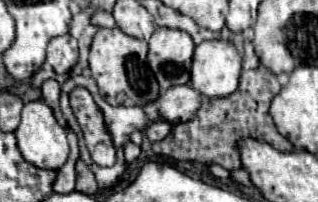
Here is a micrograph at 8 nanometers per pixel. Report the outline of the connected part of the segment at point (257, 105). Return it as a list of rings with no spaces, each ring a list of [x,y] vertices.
[[[264,66],[256,70],[248,70],[240,76],[240,86],[234,94],[224,98],[204,100],[204,104],[200,106],[200,110],[192,120],[174,124],[172,132],[164,140],[154,142],[152,148],[156,154],[164,154],[174,160],[202,162],[206,166],[220,164],[226,170],[242,170],[242,160],[238,150],[238,142],[242,138],[268,142],[280,152],[296,152],[296,148],[276,130],[272,116],[268,114],[270,102],[278,92],[280,92],[280,82],[274,72],[270,72]]]

